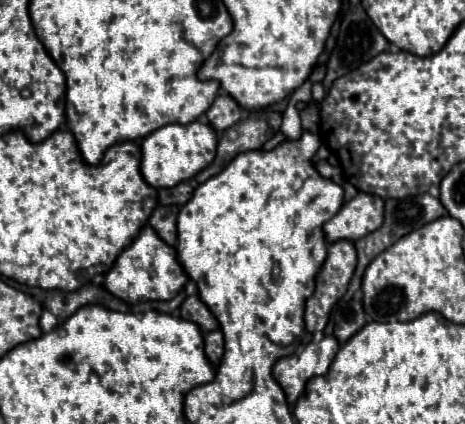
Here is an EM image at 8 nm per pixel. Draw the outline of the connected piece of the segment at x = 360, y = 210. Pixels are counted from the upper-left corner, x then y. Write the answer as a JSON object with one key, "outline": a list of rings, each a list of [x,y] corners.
{"outline":[[[358,192],[356,198],[346,202],[334,218],[324,224],[324,234],[328,242],[338,240],[358,240],[382,226],[384,200],[380,196],[370,196]]]}

